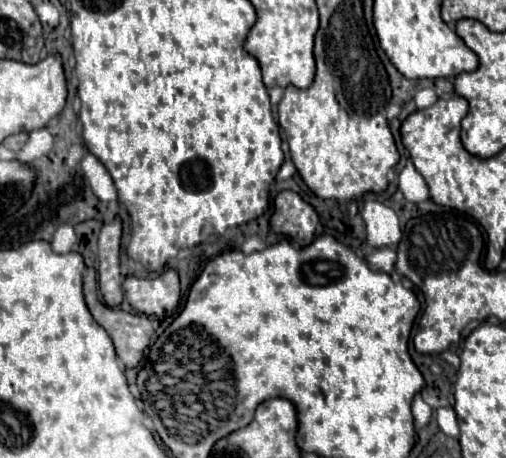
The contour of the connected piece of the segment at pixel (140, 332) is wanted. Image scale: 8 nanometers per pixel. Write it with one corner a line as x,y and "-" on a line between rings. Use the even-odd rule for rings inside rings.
87,270
85,272
85,278
83,278
83,292
85,292
85,302
87,302
87,308
91,312
91,316
107,330
107,334
111,336
113,344
115,344
115,350
117,350
117,356
119,360
123,362
123,366
127,368
135,368
139,366
139,362
143,360
143,354
151,342
151,336
153,336
153,326
149,322
149,318
143,314
129,314
129,312
123,312
123,310
109,310
105,304
99,302
97,298
97,280
95,280
95,270

